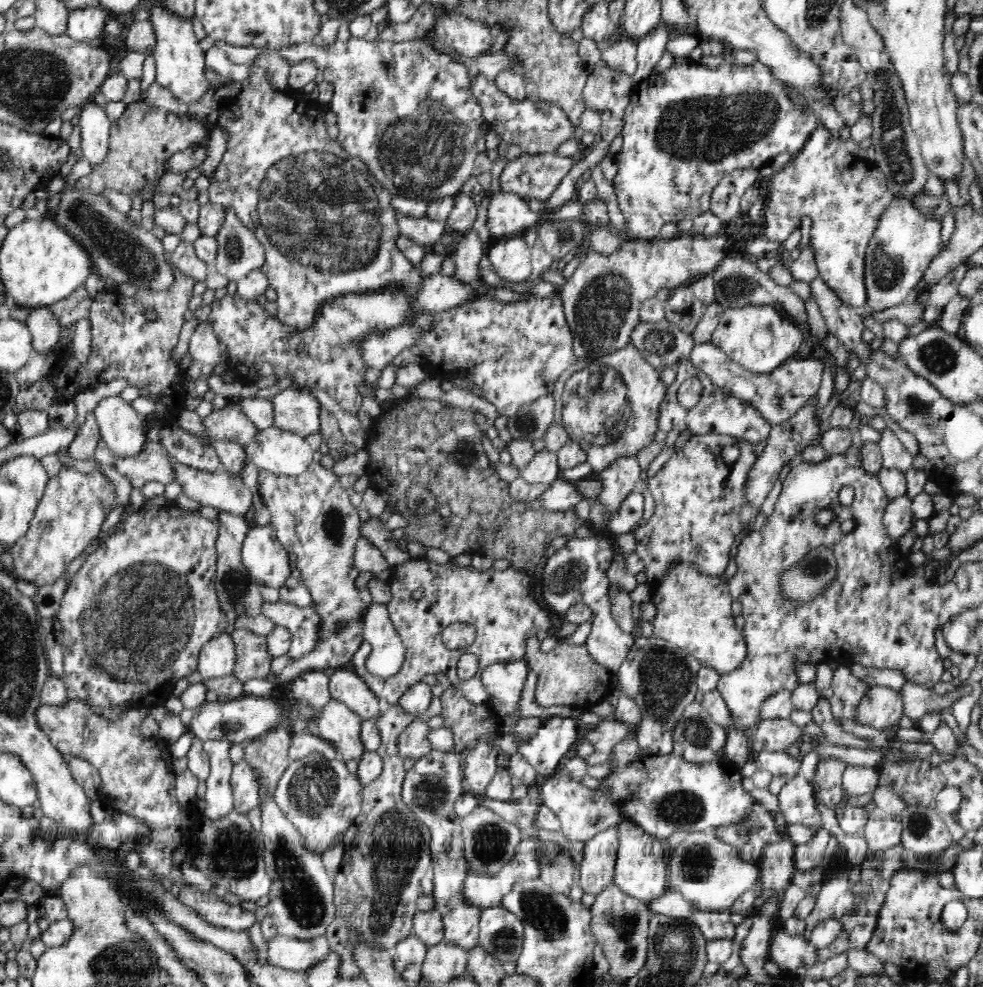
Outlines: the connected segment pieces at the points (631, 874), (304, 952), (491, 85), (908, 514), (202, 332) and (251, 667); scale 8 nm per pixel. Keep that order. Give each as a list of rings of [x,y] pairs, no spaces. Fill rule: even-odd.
[[[632,820],[623,821],[616,827],[620,831],[620,846],[617,848],[617,864],[613,882],[634,900],[650,904],[667,889],[665,841],[644,832],[638,825],[632,823]]]
[[[276,934],[268,940],[268,962],[288,970],[305,970],[330,950],[326,935],[310,940],[300,940]]]
[[[479,73],[476,76],[472,74],[470,81],[473,82],[473,94],[481,105],[485,123],[488,123],[489,129],[500,136],[502,142],[518,144],[524,153],[539,155],[552,153],[561,142],[575,139],[576,128],[560,107],[554,104],[545,106],[544,102],[530,99],[517,102],[501,92],[495,86],[495,82],[488,80],[484,74]]]
[[[906,495],[890,499],[883,514],[887,536],[897,540],[907,533],[910,534],[911,531],[914,531],[915,521],[911,500]]]
[[[208,322],[198,324],[196,331],[191,337],[188,352],[193,360],[199,360],[202,364],[211,363],[216,365],[222,358],[220,342]]]
[[[240,627],[234,629],[231,637],[235,644],[236,658],[233,676],[242,683],[264,680],[271,672],[273,660],[267,649],[266,637]]]

